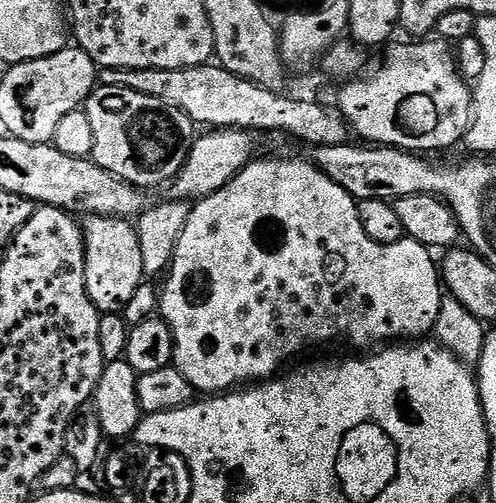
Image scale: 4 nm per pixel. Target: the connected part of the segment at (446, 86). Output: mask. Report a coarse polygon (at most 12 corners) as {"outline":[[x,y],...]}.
{"outline":[[450,42],[390,44],[335,105],[362,142],[464,142],[473,91]]}

